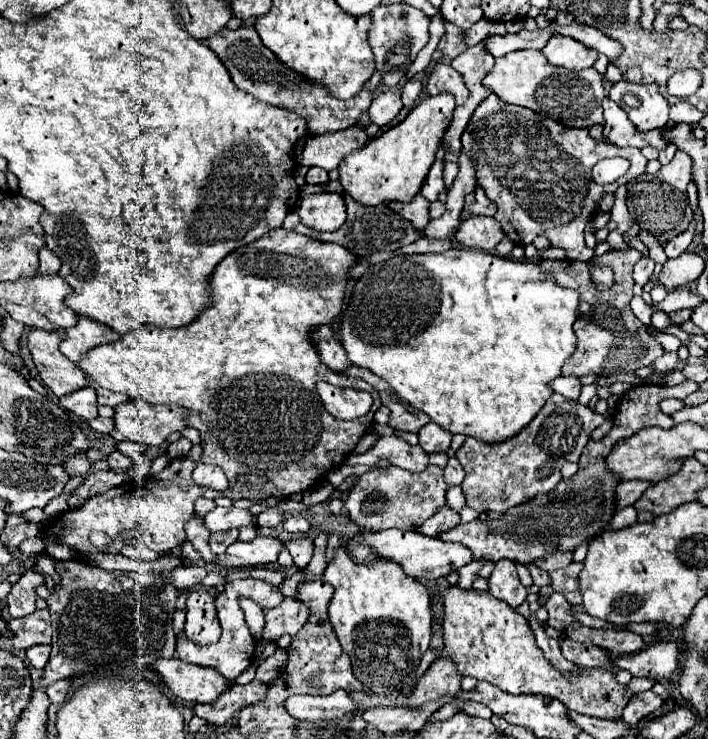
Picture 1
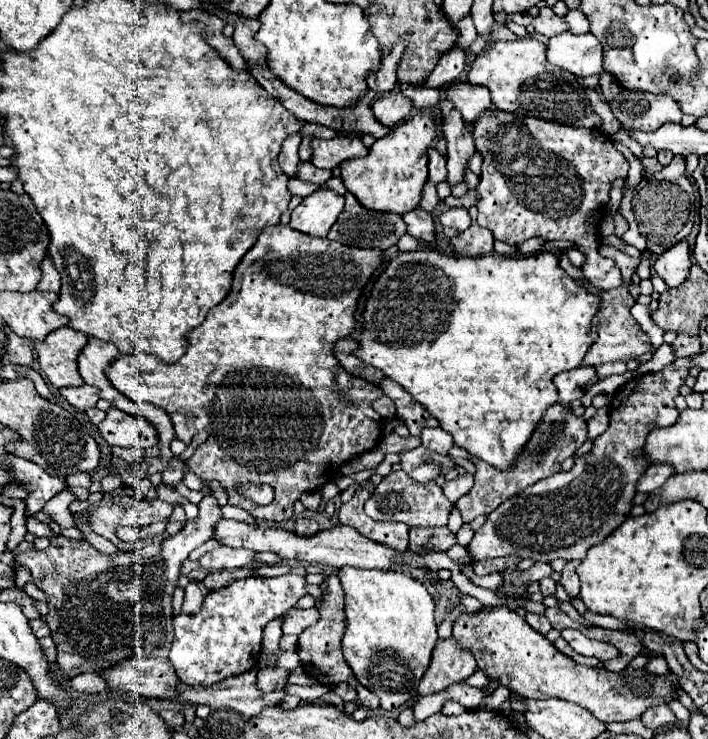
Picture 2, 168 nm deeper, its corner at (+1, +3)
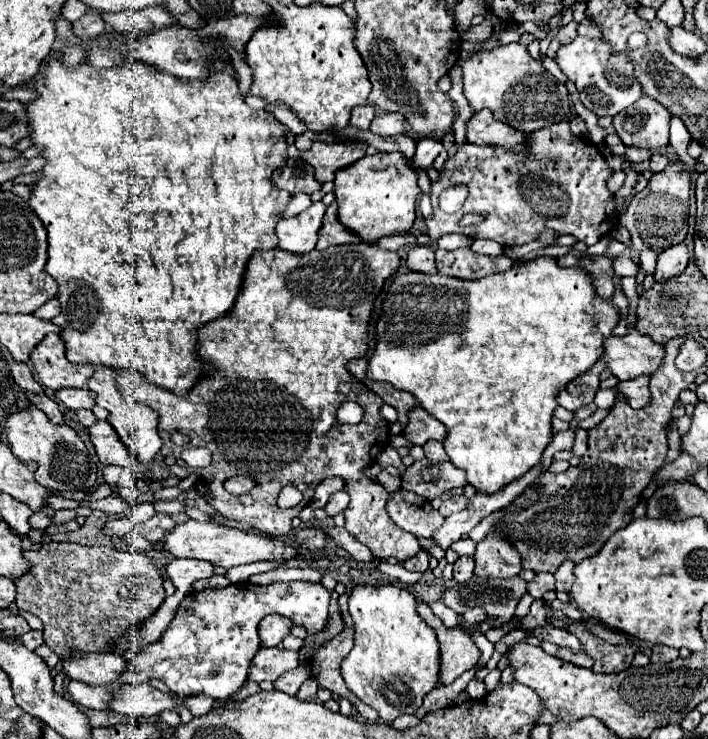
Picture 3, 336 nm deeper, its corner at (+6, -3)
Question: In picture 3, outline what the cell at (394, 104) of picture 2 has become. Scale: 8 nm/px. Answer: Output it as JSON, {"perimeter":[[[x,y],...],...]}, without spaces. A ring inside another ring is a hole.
{"perimeter":[[[382,112],[372,120],[370,130],[374,134],[380,134],[380,136],[398,136],[398,134],[406,134],[404,124],[406,124],[406,120],[404,120],[402,114],[386,114],[386,112]]]}

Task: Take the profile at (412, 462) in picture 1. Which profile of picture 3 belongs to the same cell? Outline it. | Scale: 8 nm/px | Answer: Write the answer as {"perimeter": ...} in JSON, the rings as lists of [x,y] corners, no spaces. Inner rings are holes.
{"perimeter":[[[428,458],[414,462],[408,466],[402,476],[402,490],[424,496],[426,500],[434,500],[448,490],[462,488],[466,484],[464,470],[456,468],[452,462],[432,462]]]}

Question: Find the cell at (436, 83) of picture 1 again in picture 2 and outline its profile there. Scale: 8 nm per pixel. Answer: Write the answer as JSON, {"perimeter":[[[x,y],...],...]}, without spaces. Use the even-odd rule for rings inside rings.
{"perimeter":[[[453,82],[443,90],[443,96],[453,102],[453,106],[463,114],[467,124],[475,122],[483,110],[491,108],[491,96],[487,88],[469,84],[469,82]]]}

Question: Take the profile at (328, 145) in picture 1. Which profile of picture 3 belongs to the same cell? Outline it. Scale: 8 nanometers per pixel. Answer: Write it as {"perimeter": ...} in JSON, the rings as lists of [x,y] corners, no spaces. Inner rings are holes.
{"perimeter":[[[314,142],[310,150],[305,152],[295,149],[294,145],[289,145],[287,149],[288,157],[302,160],[306,164],[312,164],[316,170],[316,180],[320,184],[332,182],[336,170],[346,168],[360,160],[364,156],[364,150],[360,146],[348,146],[348,144],[326,144],[326,142]]]}

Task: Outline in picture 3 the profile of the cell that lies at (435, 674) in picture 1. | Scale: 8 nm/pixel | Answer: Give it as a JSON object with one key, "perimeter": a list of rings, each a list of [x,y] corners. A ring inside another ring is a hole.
{"perimeter":[[[434,626],[438,632],[442,666],[440,666],[440,684],[452,684],[460,674],[474,668],[480,660],[480,650],[474,644],[466,628],[444,628]]]}

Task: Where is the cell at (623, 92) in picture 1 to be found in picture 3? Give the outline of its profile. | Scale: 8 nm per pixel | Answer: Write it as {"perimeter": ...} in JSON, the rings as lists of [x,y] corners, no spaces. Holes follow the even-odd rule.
{"perimeter":[[[642,96],[614,118],[616,134],[626,146],[646,148],[650,152],[668,146],[668,124],[670,112],[648,96]]]}

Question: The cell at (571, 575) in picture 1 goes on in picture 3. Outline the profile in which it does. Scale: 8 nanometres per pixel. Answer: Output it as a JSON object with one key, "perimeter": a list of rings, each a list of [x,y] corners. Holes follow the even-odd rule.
{"perimeter":[[[562,562],[560,568],[554,572],[554,578],[556,578],[556,590],[562,590],[562,592],[570,592],[570,586],[574,582],[574,562]]]}

